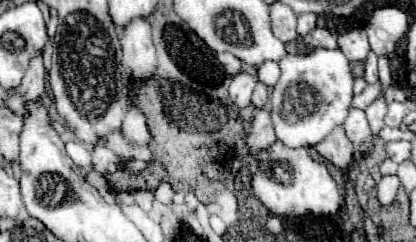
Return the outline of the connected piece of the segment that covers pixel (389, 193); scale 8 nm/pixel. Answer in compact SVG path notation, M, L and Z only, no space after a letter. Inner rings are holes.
M383 176L377 184L377 198L381 204L391 204L395 200L395 194L399 190L399 178L397 176Z

